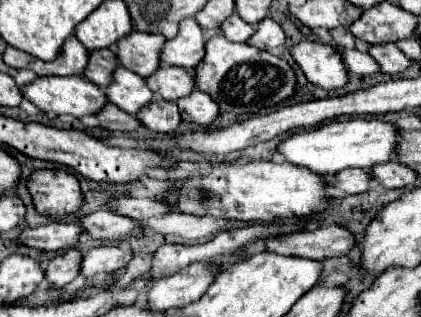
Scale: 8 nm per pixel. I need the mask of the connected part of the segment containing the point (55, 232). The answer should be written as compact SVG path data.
M50 222L38 228L24 228L20 232L20 244L38 250L68 250L76 246L80 236L82 228L76 224Z

